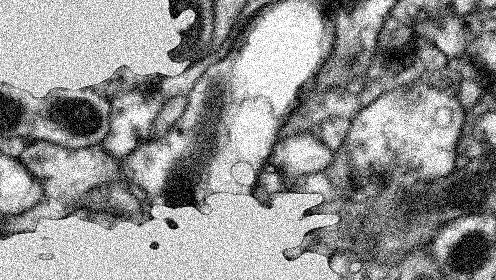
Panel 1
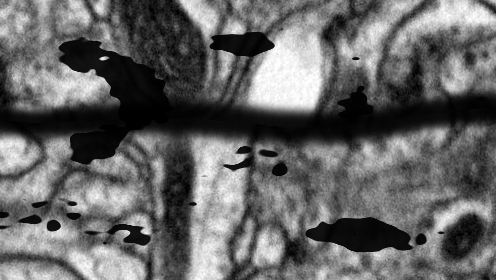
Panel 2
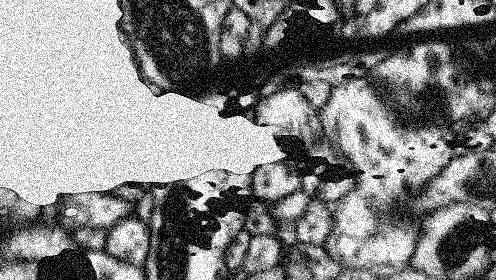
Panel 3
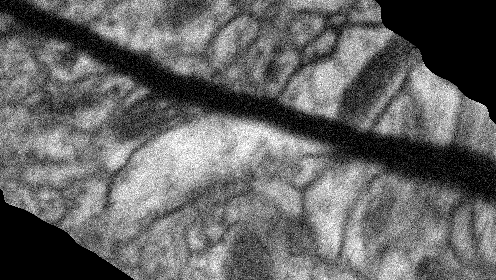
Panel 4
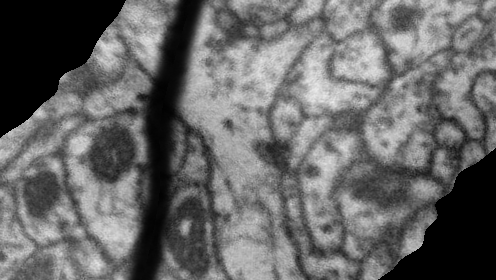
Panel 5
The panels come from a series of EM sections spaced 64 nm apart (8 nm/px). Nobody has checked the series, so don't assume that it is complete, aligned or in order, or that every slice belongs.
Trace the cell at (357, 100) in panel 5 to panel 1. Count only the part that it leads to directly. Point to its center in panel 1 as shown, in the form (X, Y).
(132, 120)

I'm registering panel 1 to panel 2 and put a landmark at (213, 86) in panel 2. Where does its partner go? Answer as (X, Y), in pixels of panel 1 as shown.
(210, 40)

